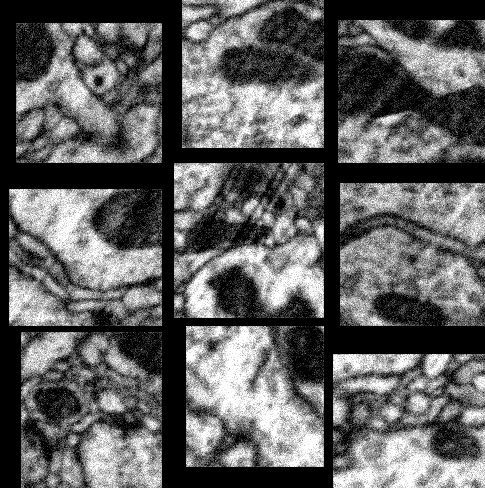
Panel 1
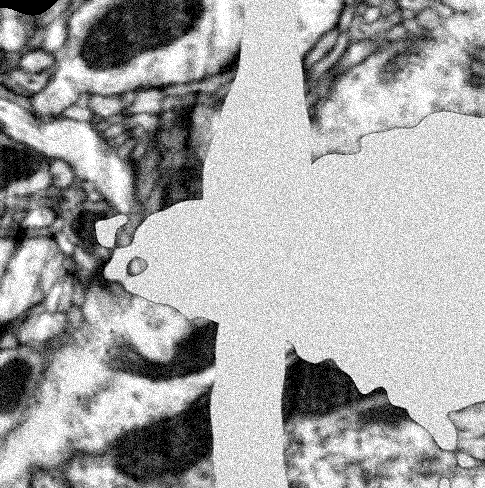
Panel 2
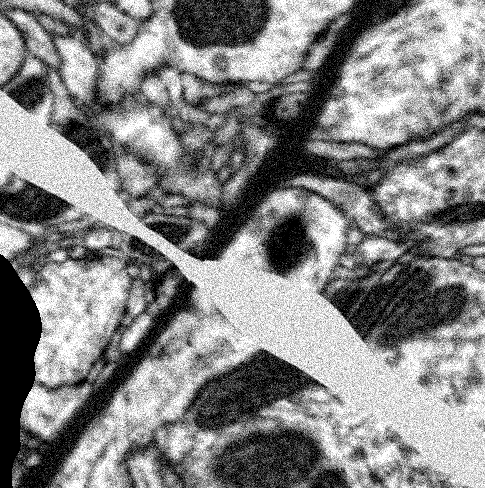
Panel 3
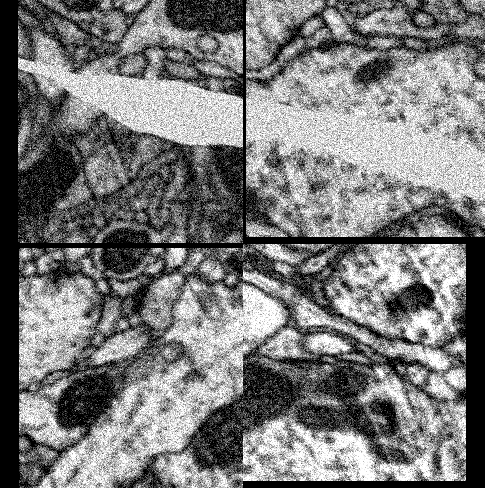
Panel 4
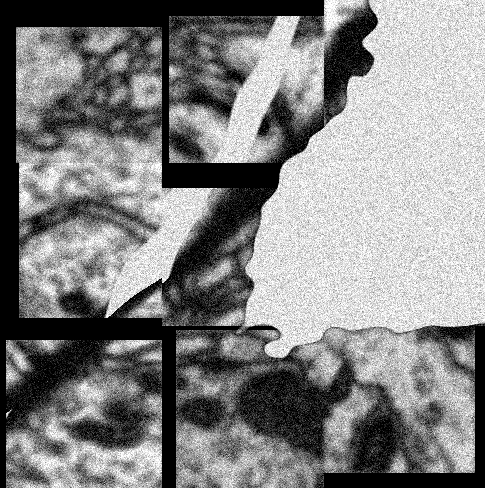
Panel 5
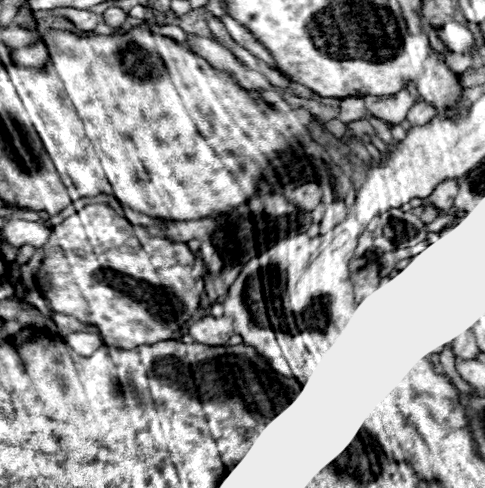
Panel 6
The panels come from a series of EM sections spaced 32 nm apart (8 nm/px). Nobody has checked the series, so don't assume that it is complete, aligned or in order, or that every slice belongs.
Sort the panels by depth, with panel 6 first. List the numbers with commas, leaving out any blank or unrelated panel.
6, 2, 1, 3, 4, 5

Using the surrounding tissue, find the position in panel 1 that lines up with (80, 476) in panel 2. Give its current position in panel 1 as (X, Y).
(211, 434)

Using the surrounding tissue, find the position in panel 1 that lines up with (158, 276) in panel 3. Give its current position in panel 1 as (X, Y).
(47, 441)

